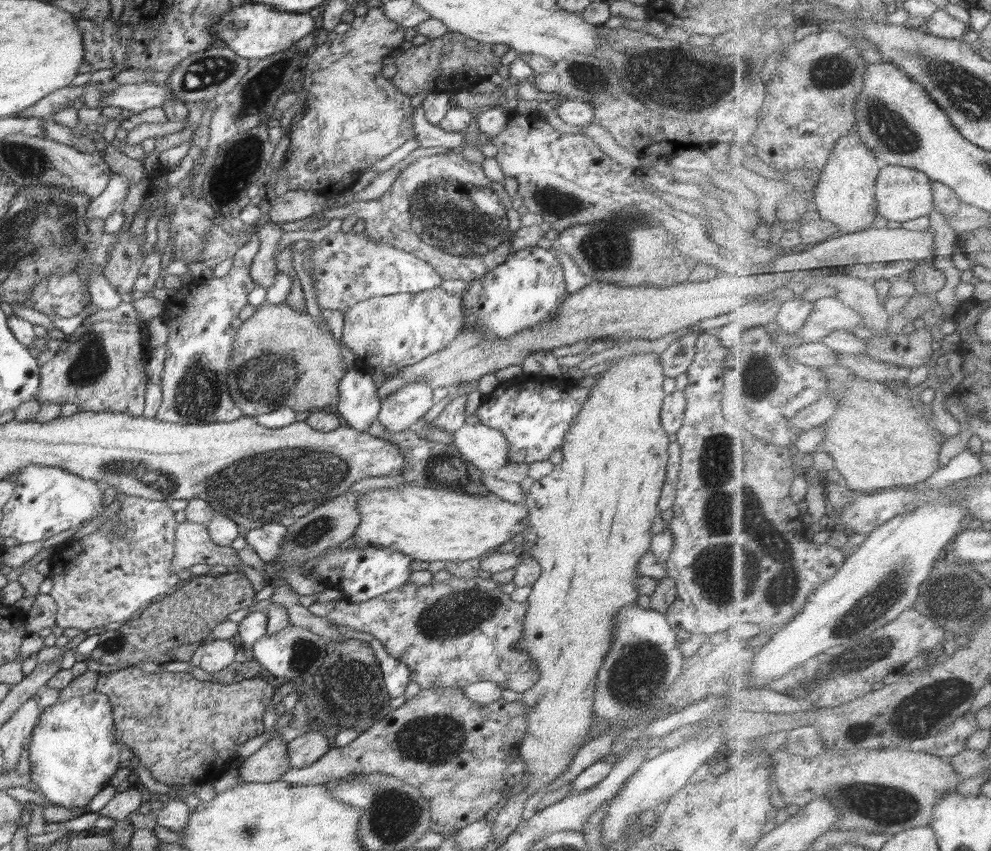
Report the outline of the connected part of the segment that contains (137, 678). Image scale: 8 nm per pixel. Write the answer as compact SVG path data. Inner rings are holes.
M138 666L124 667L108 673L100 672L96 683L95 691L106 694L112 704L116 741L132 749L140 759L140 765L152 773L154 780L167 785L212 783L223 775L226 761L232 758L238 747L266 732L262 719L276 692L276 683L268 676L256 676L226 685L213 681L200 682L187 672L146 673Z

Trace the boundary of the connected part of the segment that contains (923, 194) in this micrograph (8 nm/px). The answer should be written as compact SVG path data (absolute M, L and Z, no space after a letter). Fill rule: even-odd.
M884 164L878 179L879 214L888 221L906 223L932 215L937 210L934 180L929 174L910 168Z

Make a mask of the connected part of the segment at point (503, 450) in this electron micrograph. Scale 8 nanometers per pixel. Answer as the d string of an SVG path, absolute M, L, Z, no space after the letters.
M468 421L451 434L452 445L469 465L484 473L494 473L508 461L508 440L494 428Z

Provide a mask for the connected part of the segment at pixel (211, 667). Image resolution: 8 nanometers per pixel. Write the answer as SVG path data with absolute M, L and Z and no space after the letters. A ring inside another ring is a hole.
M214 639L210 643L200 645L189 662L212 674L224 670L239 658L241 650L236 650L228 639Z

